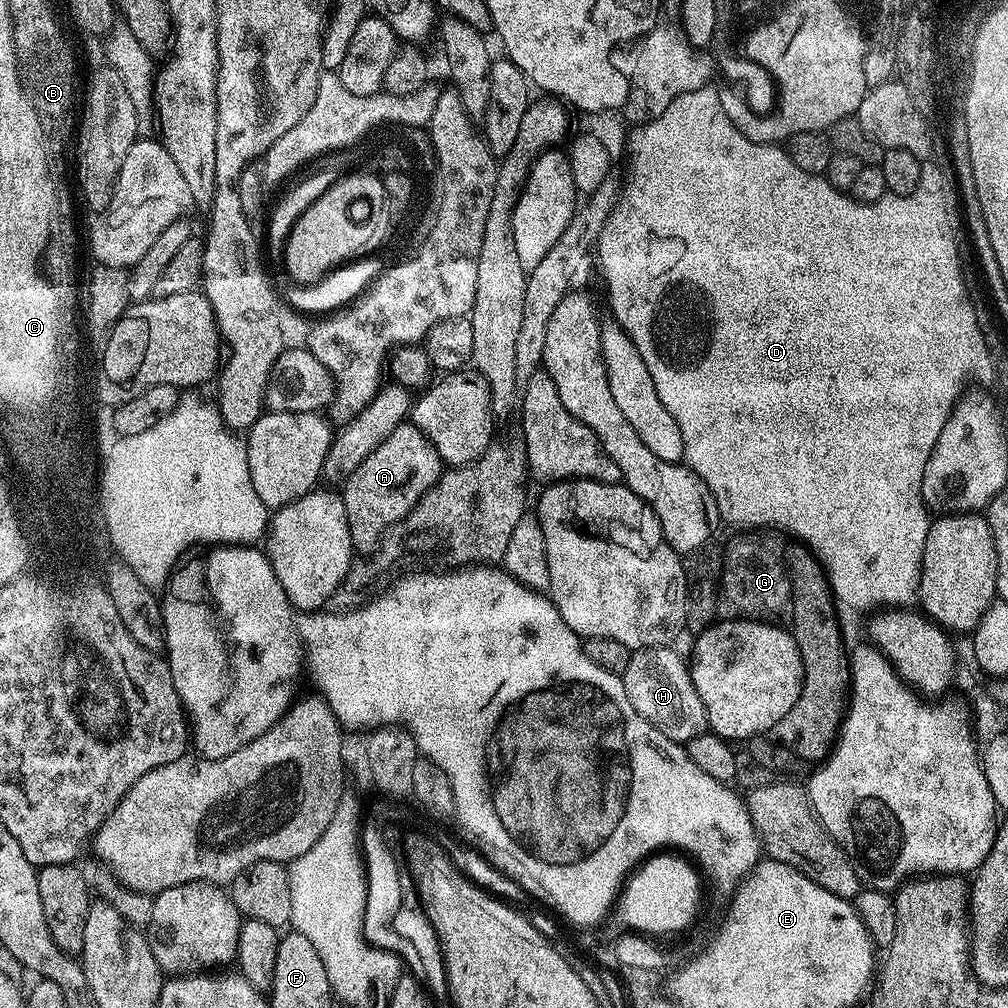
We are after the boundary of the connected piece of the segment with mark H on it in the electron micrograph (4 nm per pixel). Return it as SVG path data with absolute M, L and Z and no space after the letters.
M661 646L633 651L630 666L626 666L622 679L626 698L630 698L630 706L634 706L634 710L643 720L650 722L662 734L666 734L666 738L677 742L687 742L706 731L708 715L702 706L702 698L698 698L698 690L692 681L692 673L685 657L683 660L678 653L671 652L670 649L671 647Z

